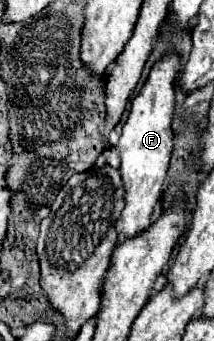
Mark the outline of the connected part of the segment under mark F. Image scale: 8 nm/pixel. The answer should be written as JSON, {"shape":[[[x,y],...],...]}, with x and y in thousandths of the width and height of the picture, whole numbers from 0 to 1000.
{"shape":[[[822,155],[757,167],[701,208],[654,279],[617,296],[598,355],[570,372],[570,402],[542,425],[561,449],[561,519],[579,537],[579,613],[551,642],[551,701],[607,701],[682,677],[710,654],[729,595],[757,578],[757,548],[785,501],[785,472],[804,449],[804,343],[813,343],[813,232],[841,196]]]}

